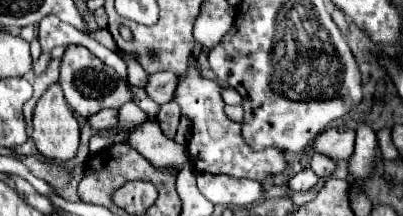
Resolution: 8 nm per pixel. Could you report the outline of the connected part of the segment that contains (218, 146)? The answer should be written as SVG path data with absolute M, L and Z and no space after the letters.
M189 58L189 68L185 74L177 76L177 88L173 94L173 102L179 104L181 114L191 120L191 140L187 144L187 152L191 158L191 164L197 172L205 174L227 174L233 178L251 178L251 180L263 180L267 176L275 176L287 170L285 154L277 148L263 148L253 152L249 144L245 144L241 136L241 124L233 122L225 114L225 102L221 98L221 84L217 80L205 78L197 70L197 58Z

